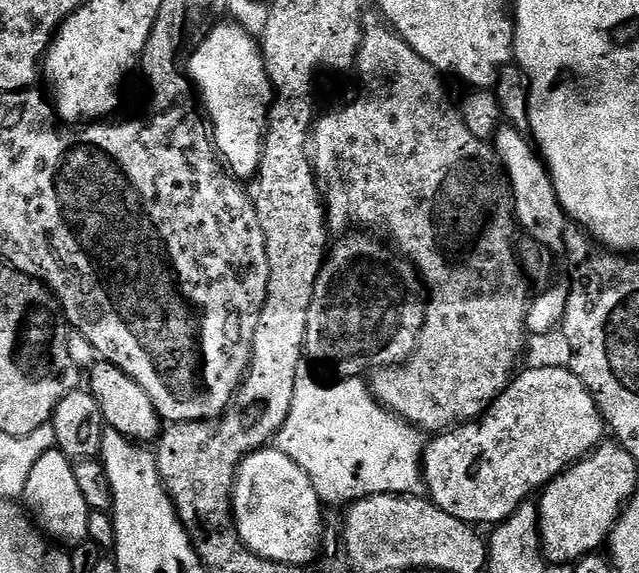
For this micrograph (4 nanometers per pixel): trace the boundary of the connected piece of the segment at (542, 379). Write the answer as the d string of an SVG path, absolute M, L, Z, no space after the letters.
M524 368L482 417L426 442L426 496L453 519L494 527L513 515L530 493L546 489L558 473L604 444L603 429L605 433L593 395L570 368Z

